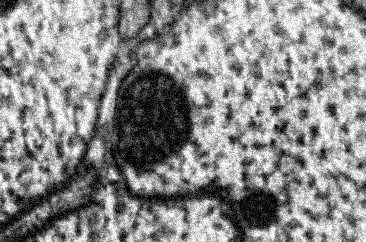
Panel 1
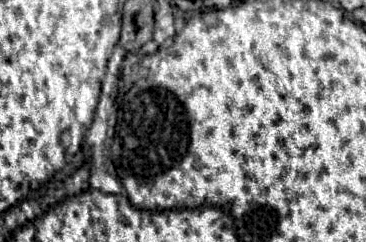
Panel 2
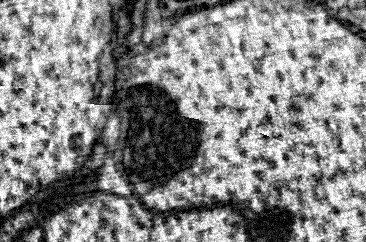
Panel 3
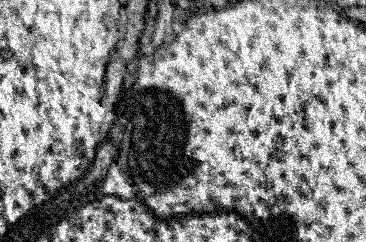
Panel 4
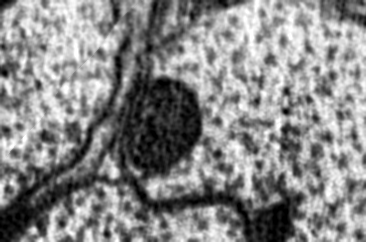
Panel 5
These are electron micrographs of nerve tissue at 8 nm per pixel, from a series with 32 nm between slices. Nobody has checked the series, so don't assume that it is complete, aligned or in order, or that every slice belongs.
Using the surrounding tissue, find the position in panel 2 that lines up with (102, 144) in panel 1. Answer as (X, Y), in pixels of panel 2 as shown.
(101, 131)

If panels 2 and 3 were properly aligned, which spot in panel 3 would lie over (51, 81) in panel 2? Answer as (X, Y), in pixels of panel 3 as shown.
(43, 84)

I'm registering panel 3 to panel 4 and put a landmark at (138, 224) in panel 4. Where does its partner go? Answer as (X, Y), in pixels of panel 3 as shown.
(134, 218)

